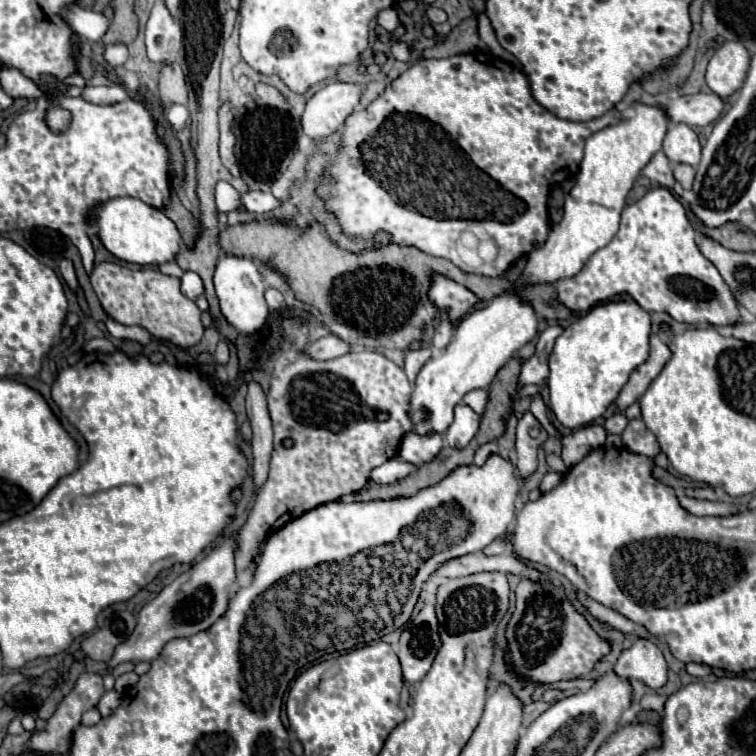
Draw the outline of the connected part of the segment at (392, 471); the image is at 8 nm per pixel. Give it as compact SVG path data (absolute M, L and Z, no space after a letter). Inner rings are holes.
M390 459L384 465L372 469L370 481L374 481L374 483L396 483L396 481L402 481L402 479L410 477L410 473L414 473L416 469L418 469L416 465L410 465L406 461Z

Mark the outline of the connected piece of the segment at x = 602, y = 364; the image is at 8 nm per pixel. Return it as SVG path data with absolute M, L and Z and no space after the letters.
M616 301L590 309L584 317L574 321L556 339L554 351L550 353L550 407L556 419L570 429L578 429L602 417L610 403L616 401L620 389L626 385L628 375L648 357L648 337L650 337L650 313L640 309L634 301Z

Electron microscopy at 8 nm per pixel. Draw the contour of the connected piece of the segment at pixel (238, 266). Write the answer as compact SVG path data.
M222 253L214 271L214 287L220 299L220 311L240 333L250 335L264 327L268 317L268 305L264 301L266 283L258 273L254 261L250 257L234 257L232 253Z

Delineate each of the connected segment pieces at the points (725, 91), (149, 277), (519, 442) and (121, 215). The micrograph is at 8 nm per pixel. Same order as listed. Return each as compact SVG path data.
M726 41L714 51L708 63L706 83L716 95L730 97L742 87L748 65L750 65L750 53L744 47L744 43Z
M100 263L90 273L90 283L98 295L104 311L118 323L140 325L154 337L172 341L178 347L190 347L202 339L200 309L182 295L180 279L164 275L154 269L128 269L116 263Z
M524 413L516 431L516 477L526 481L536 471L536 451L548 441L548 433L532 413Z
M116 197L106 203L98 203L90 209L88 219L98 231L102 245L118 259L138 265L160 265L174 259L178 253L180 233L176 225L158 209L142 203L134 197Z

